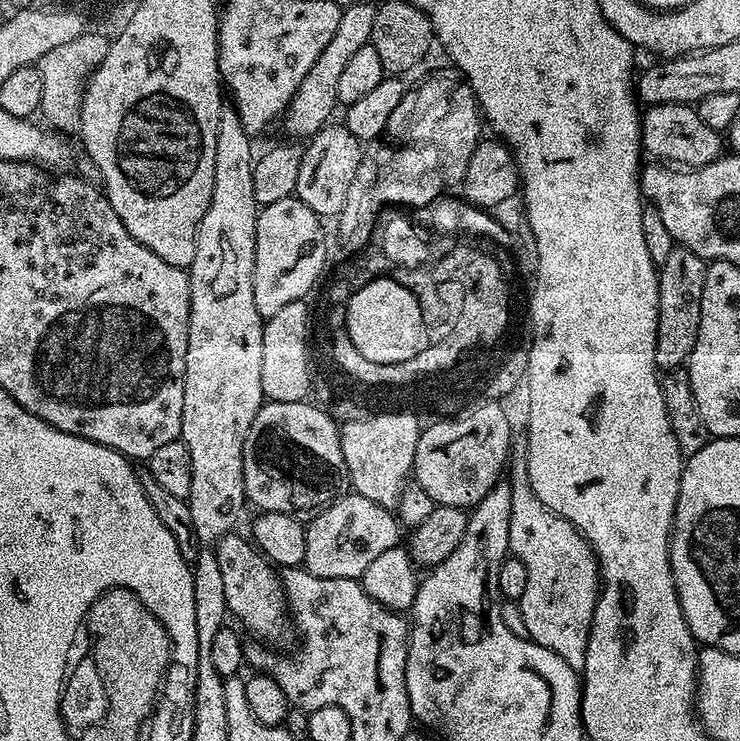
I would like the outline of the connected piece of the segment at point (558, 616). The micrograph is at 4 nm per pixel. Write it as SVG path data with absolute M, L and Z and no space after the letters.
M520 434L513 439L510 453L510 472L512 476L512 505L510 506L510 542L511 555L526 566L526 590L518 602L522 610L522 622L526 622L527 639L538 646L546 646L566 666L570 666L577 674L583 673L586 662L586 646L588 636L592 633L592 615L596 609L596 597L602 587L600 569L596 556L592 553L592 545L588 539L566 518L554 514L534 494L528 481L528 437Z

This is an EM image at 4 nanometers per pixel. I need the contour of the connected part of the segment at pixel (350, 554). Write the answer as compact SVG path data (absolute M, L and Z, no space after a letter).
M353 490L339 496L333 504L329 504L327 508L315 513L309 520L312 521L307 521L306 524L306 554L303 567L318 578L354 580L363 577L366 566L370 566L370 562L374 562L374 558L378 558L378 554L386 554L386 550L397 547L401 543L402 525L399 519L378 502L362 497Z

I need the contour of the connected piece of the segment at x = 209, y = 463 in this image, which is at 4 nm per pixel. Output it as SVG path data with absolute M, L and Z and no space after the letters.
M235 107L220 109L220 125L214 146L214 190L210 206L196 231L194 262L188 272L190 282L190 322L184 375L184 413L180 434L190 450L192 481L188 495L190 518L201 545L215 546L236 528L240 511L246 505L244 494L244 443L250 434L254 414L266 402L262 390L262 334L264 320L254 306L254 254L256 253L256 214L254 198L253 137L242 125Z

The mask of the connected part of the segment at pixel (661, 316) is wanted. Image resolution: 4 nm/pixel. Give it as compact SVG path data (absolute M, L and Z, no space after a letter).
M673 247L670 258L659 265L658 275L660 289L658 290L658 330L656 331L656 349L654 358L656 367L660 370L680 370L685 367L694 350L694 342L698 342L698 326L702 314L702 286L706 286L706 261L688 248Z

